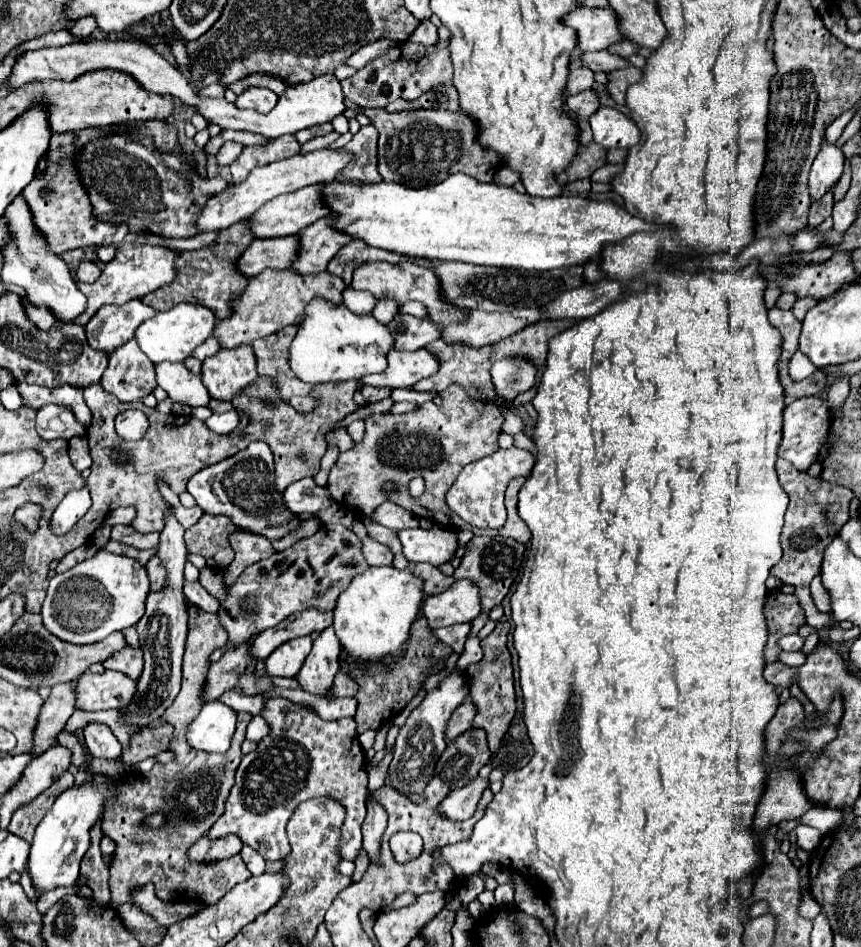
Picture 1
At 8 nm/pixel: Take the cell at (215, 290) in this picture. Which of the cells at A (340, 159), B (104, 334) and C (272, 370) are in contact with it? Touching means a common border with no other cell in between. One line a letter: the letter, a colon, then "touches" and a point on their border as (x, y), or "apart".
A: touches (231, 225)
B: touches (144, 303)
C: apart

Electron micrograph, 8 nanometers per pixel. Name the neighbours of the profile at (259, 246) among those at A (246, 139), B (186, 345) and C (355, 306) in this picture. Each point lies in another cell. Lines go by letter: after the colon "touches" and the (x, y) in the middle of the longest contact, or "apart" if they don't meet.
A: apart
B: apart
C: apart

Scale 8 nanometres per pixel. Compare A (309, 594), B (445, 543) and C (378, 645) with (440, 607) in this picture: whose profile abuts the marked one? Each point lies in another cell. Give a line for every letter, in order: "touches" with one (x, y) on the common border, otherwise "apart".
A: apart
B: apart
C: touches (421, 605)

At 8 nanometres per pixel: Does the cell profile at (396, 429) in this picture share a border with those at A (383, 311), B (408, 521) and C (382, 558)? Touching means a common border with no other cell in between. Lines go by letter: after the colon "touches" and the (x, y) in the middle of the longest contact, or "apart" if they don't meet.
A: apart
B: touches (400, 507)
C: touches (384, 545)

